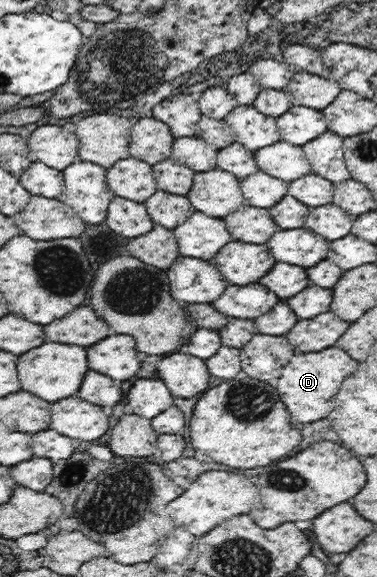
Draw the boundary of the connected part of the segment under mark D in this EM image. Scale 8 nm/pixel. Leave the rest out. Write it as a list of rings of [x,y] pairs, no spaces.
[[[327,348],[323,352],[308,352],[295,354],[291,358],[291,362],[282,368],[281,378],[277,384],[279,396],[281,400],[287,404],[289,412],[291,412],[291,420],[293,422],[301,422],[301,424],[309,424],[315,420],[325,418],[333,406],[333,396],[337,394],[341,382],[351,376],[357,370],[357,360],[353,360],[349,354],[345,354],[342,348]]]

